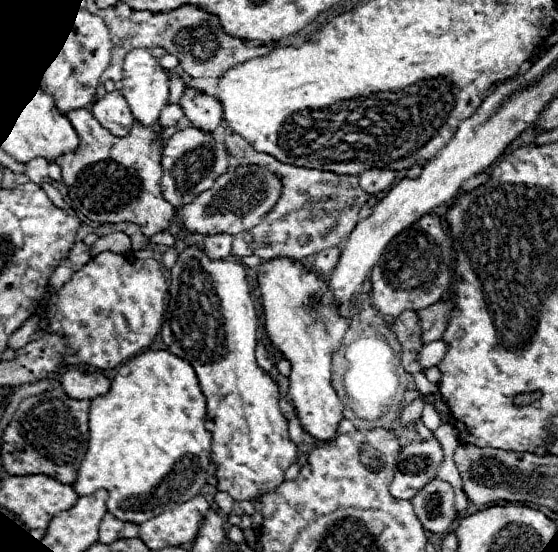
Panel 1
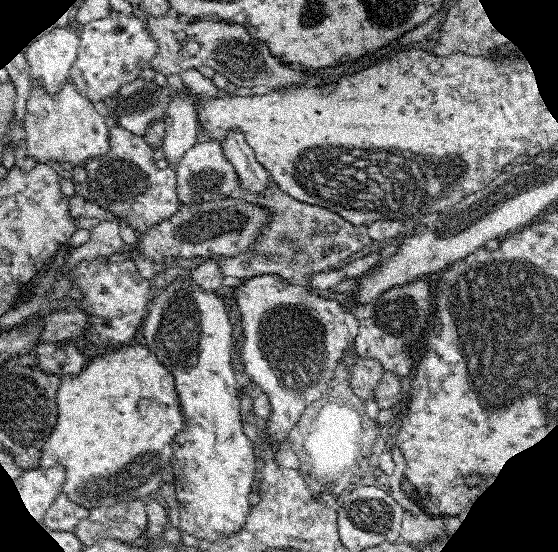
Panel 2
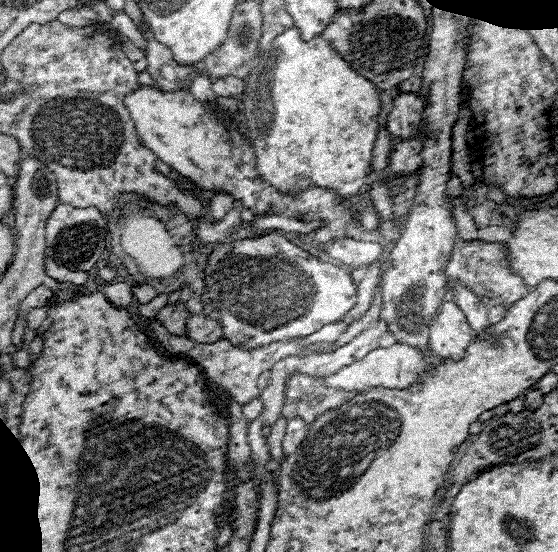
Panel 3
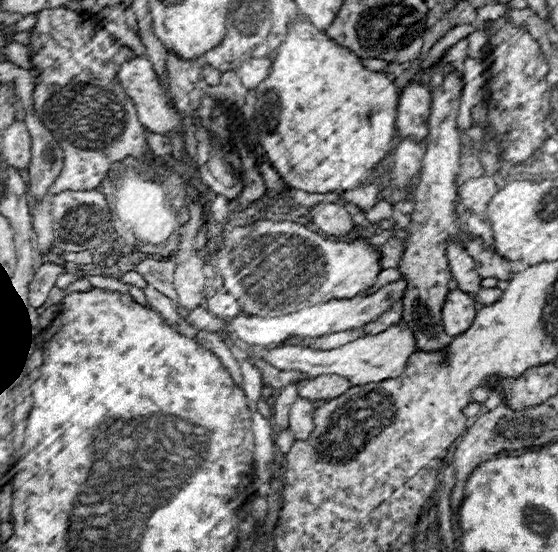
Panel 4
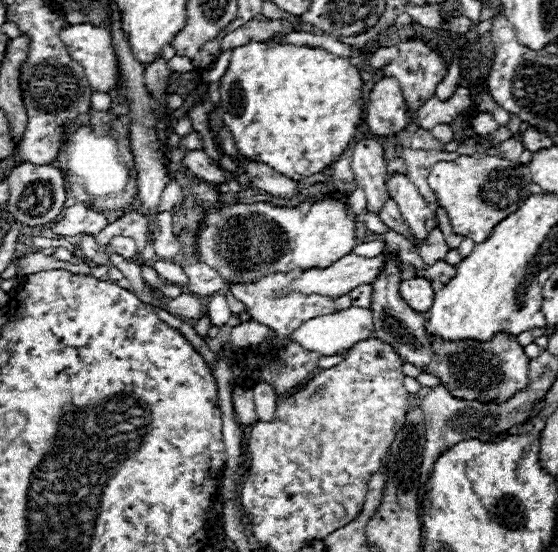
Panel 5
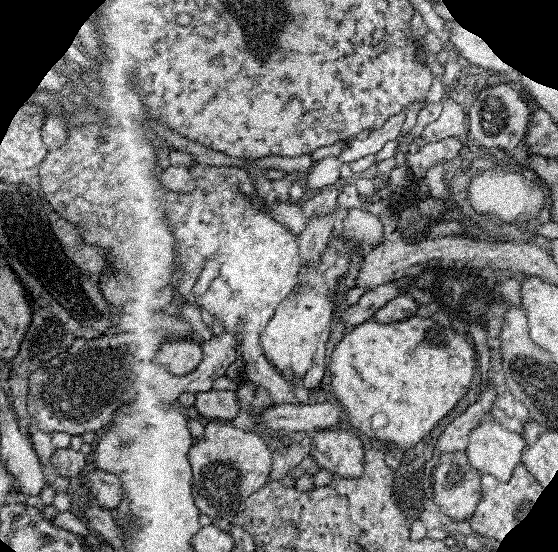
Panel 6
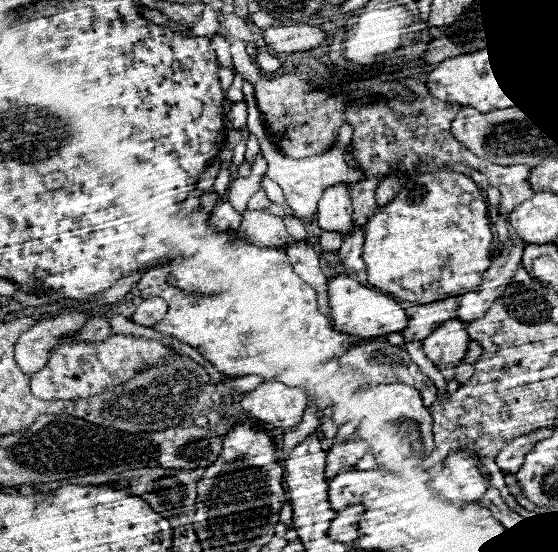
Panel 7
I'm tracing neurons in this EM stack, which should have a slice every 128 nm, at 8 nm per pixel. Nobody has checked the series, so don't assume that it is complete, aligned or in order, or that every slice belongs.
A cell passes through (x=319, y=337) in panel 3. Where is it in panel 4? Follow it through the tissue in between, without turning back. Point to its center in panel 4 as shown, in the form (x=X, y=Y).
(x=387, y=277)

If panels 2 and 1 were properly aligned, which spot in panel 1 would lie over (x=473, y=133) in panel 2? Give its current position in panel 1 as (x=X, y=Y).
(x=441, y=67)

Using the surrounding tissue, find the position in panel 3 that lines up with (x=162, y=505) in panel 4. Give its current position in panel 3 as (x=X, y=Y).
(x=155, y=523)

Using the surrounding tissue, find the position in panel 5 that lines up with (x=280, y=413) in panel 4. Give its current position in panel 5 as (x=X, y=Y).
(x=240, y=389)

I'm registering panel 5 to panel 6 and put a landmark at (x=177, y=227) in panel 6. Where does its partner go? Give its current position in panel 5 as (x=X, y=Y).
(x=308, y=380)

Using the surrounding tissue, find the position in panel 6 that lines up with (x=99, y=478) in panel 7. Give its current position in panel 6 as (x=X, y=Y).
(x=11, y=263)

